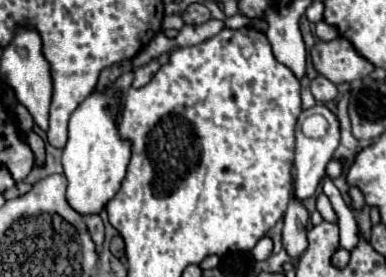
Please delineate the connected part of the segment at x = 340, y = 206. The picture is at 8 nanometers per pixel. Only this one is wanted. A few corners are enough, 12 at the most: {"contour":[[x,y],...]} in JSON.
{"contour":[[330,177],[324,195],[338,213],[340,247],[358,245],[358,223]]}

